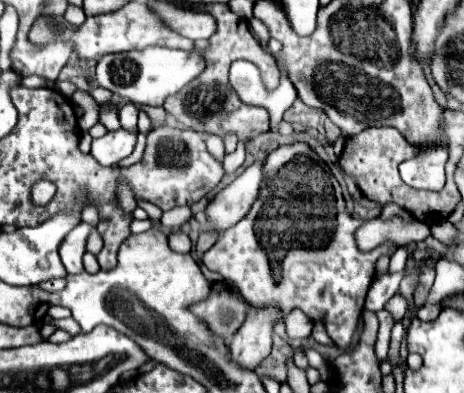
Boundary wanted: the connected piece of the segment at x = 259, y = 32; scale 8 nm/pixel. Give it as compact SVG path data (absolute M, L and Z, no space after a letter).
M252 18L252 20L250 20L250 32L252 32L252 36L254 36L262 46L266 46L266 44L268 44L270 36L268 36L266 28L264 28L256 18Z

